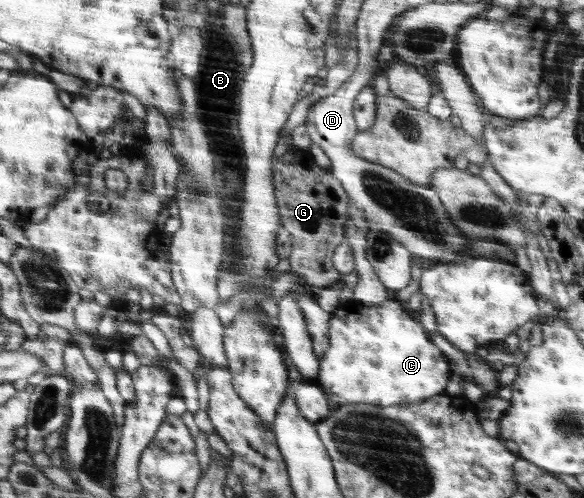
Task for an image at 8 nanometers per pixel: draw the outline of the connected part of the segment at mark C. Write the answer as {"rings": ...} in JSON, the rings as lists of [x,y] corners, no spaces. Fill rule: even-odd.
{"rings":[[[390,299],[384,304],[380,305],[362,305],[360,302],[336,307],[332,311],[332,319],[329,329],[329,351],[327,351],[322,358],[320,375],[317,377],[317,384],[322,391],[328,396],[338,395],[339,399],[342,399],[342,403],[376,403],[376,405],[402,405],[402,404],[416,404],[424,401],[424,399],[430,399],[432,395],[436,396],[436,393],[442,394],[442,391],[446,389],[446,385],[450,383],[450,377],[452,377],[452,369],[450,369],[450,363],[446,359],[446,355],[428,339],[426,335],[425,326],[418,321],[414,321],[400,303],[396,303],[396,299]]]}

